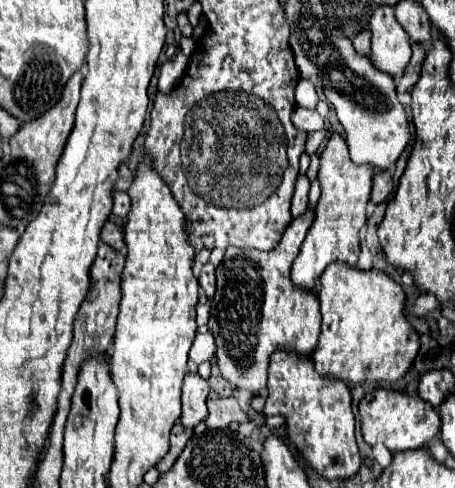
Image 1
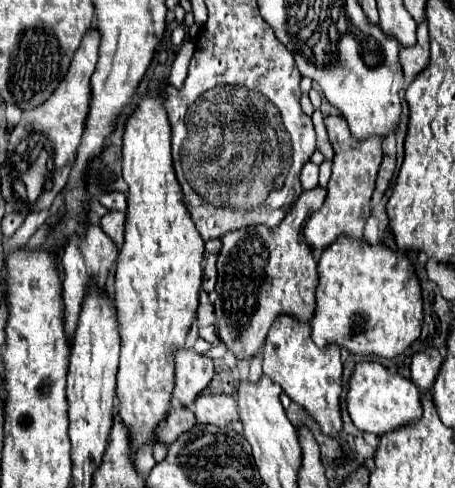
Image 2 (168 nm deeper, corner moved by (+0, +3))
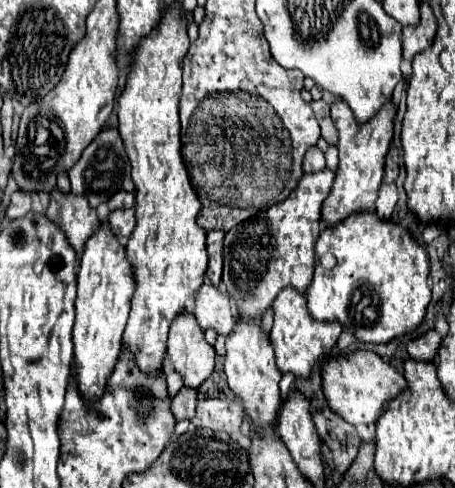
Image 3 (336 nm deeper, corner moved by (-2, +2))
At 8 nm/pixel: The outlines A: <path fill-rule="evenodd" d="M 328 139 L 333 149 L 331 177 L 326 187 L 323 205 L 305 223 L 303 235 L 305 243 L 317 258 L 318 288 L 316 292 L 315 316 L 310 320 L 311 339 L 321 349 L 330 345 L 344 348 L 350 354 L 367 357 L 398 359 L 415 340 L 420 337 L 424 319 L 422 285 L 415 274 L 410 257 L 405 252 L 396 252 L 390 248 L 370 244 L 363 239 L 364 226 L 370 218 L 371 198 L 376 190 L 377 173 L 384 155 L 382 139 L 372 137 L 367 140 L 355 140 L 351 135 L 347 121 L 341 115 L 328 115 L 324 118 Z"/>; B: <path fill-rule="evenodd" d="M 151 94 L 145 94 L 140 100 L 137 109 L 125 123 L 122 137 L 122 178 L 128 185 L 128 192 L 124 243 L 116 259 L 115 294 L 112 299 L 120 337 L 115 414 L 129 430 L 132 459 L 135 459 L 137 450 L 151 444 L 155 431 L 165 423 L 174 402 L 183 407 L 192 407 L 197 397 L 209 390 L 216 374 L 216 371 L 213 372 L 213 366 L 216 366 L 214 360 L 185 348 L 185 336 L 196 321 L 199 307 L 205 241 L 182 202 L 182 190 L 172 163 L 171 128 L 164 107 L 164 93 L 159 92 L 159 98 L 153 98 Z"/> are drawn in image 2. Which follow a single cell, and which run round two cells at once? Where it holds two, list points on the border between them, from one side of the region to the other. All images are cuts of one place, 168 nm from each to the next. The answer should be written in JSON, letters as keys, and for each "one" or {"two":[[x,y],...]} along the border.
{"A":{"two":[[362,239],[339,236],[318,256]]},"B":{"two":[[184,347],[174,354],[174,386],[171,393],[173,402]]}}

